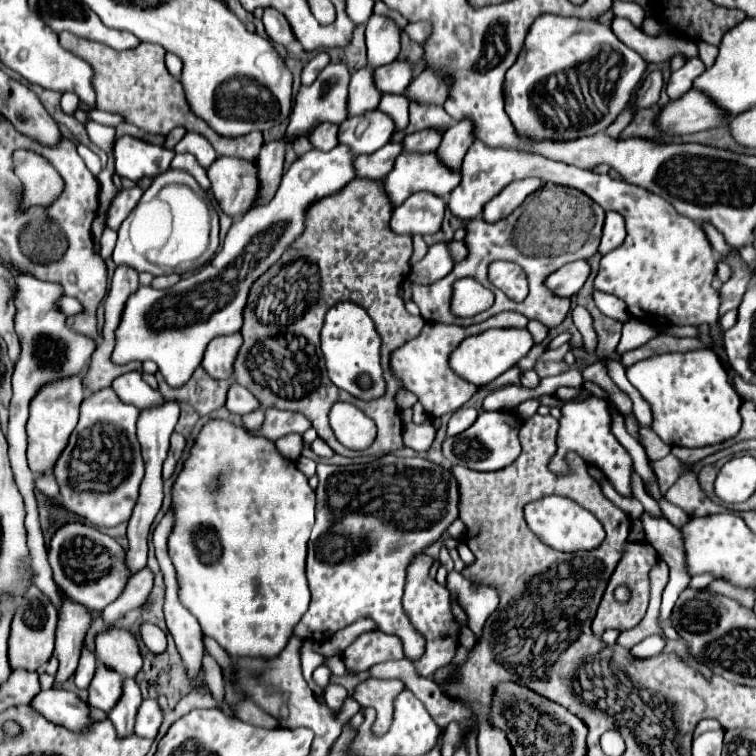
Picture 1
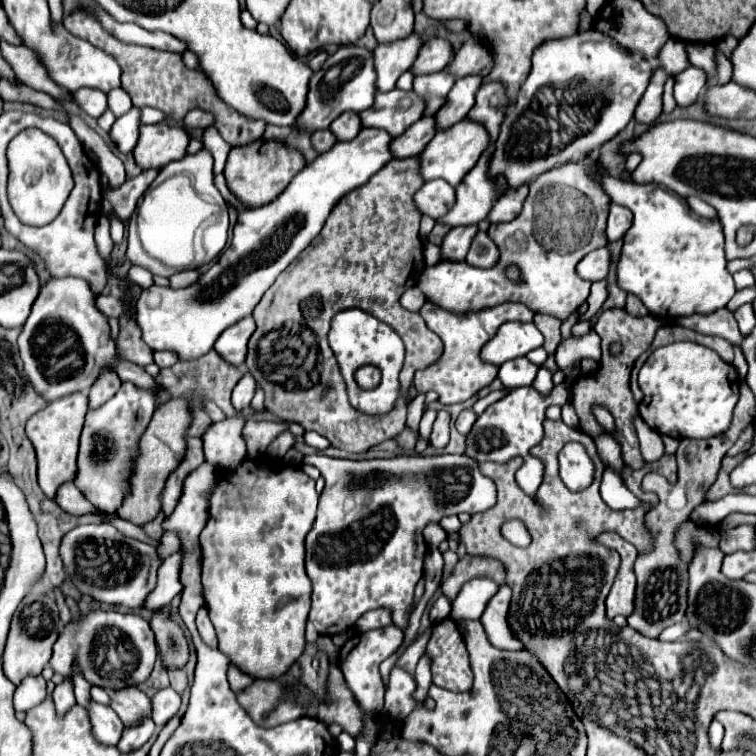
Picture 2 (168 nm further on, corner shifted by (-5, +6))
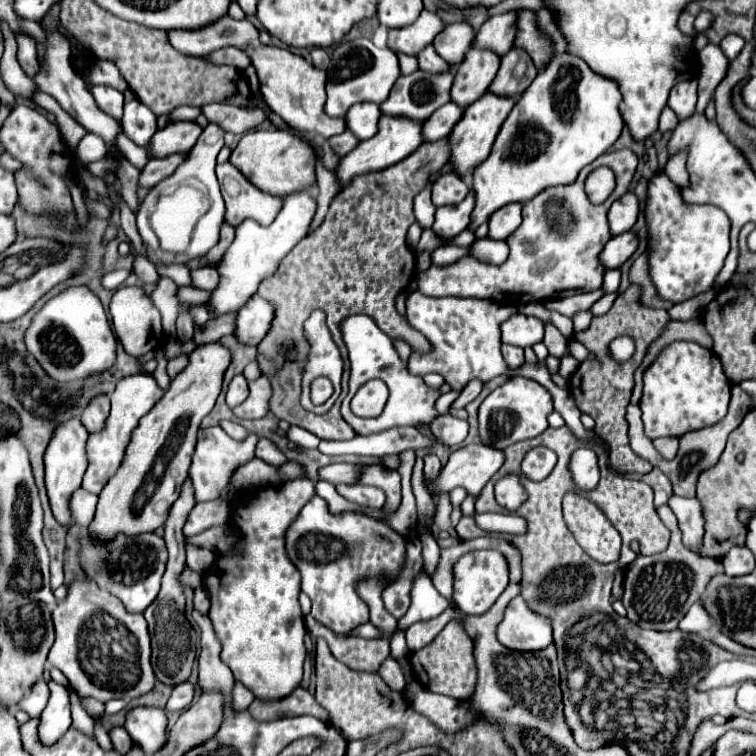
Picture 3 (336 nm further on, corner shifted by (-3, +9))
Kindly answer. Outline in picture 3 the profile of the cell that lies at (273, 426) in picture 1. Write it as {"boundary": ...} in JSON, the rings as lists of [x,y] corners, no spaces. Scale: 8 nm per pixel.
{"boundary":[[[208,427],[208,429],[198,431],[198,443],[196,443],[196,449],[192,455],[192,467],[190,467],[190,479],[192,479],[196,503],[212,501],[220,497],[224,485],[230,483],[234,471],[246,465],[250,459],[254,459],[256,441],[258,441],[256,435],[248,435],[248,439],[242,443],[234,441],[222,431],[222,427]]]}

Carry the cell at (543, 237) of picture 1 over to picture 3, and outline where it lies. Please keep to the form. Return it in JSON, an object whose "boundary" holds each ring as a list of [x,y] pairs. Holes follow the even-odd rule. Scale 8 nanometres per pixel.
{"boundary":[[[630,149],[612,151],[600,155],[592,165],[580,171],[580,177],[572,185],[560,185],[556,189],[544,189],[532,201],[522,207],[522,225],[512,237],[508,237],[510,257],[502,265],[482,263],[476,257],[462,257],[454,265],[438,269],[432,265],[418,277],[418,291],[428,297],[476,297],[494,299],[506,305],[524,305],[530,301],[546,301],[560,297],[564,291],[586,293],[602,287],[604,265],[600,263],[600,251],[612,237],[608,227],[608,209],[622,197],[636,171],[638,157]],[[596,167],[610,167],[616,175],[616,189],[602,205],[592,205],[584,193],[584,179]],[[556,201],[556,209],[554,209]],[[556,219],[556,223],[554,223]]]}

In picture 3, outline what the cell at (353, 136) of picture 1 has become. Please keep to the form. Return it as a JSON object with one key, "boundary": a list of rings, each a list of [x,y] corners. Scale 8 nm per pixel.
{"boundary":[[[454,65],[444,73],[414,71],[402,75],[390,91],[388,101],[380,107],[384,113],[396,113],[400,117],[416,117],[416,121],[426,121],[438,107],[450,101],[450,87],[454,83]]]}

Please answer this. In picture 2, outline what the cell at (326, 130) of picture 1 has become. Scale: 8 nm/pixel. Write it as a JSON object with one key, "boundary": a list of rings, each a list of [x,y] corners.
{"boundary":[[[344,112],[330,124],[330,132],[336,136],[336,140],[352,140],[360,132],[358,124],[358,114],[354,112]]]}

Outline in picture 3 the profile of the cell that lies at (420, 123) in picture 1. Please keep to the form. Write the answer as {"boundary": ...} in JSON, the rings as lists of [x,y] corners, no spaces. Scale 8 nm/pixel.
{"boundary":[[[428,45],[426,49],[422,49],[422,51],[416,55],[416,59],[418,59],[420,69],[430,71],[430,73],[436,73],[436,71],[440,71],[440,69],[448,69],[448,63],[436,53],[434,45]]]}

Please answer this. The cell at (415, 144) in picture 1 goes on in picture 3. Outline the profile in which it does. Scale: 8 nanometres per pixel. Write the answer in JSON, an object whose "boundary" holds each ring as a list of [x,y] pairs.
{"boundary":[[[472,47],[456,71],[456,85],[452,85],[452,101],[468,107],[486,93],[500,67],[500,57],[488,49]]]}

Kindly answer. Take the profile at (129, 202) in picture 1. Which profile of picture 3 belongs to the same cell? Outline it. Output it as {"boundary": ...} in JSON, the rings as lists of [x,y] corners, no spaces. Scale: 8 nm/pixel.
{"boundary":[[[174,153],[170,157],[164,159],[156,159],[152,157],[148,161],[148,165],[144,167],[144,171],[140,173],[140,187],[154,187],[158,185],[162,179],[166,179],[168,175],[174,173],[174,169],[188,157],[188,153]]]}

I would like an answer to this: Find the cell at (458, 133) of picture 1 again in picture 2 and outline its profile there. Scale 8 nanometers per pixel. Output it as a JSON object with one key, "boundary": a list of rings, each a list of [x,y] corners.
{"boundary":[[[486,84],[476,94],[476,104],[468,112],[468,120],[478,120],[490,136],[490,142],[494,144],[500,132],[500,122],[504,118],[504,112],[508,108],[508,98],[502,94],[500,84]]]}

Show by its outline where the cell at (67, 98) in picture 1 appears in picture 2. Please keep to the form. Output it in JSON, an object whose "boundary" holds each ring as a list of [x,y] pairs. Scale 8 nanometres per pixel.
{"boundary":[[[80,88],[80,90],[72,92],[72,96],[74,96],[74,102],[92,118],[98,118],[108,108],[104,92],[90,90],[90,88]]]}

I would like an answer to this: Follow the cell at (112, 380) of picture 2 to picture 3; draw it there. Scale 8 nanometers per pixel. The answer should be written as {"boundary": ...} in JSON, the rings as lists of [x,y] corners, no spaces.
{"boundary":[[[100,395],[90,401],[90,405],[88,405],[88,409],[84,409],[80,421],[88,429],[88,433],[98,433],[100,429],[104,429],[108,413],[110,413],[110,399],[108,399],[108,395]]]}

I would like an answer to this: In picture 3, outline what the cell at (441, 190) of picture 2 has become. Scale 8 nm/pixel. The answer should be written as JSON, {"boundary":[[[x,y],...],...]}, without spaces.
{"boundary":[[[442,175],[432,187],[432,203],[438,207],[454,205],[464,201],[468,191],[468,185],[458,175]]]}

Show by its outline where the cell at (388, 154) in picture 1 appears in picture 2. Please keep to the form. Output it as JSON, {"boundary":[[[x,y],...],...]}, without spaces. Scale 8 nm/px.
{"boundary":[[[434,116],[420,118],[404,134],[392,138],[392,142],[390,142],[390,154],[392,154],[392,158],[418,156],[418,152],[422,152],[422,148],[426,146],[426,142],[432,140],[434,134],[436,134]]]}

